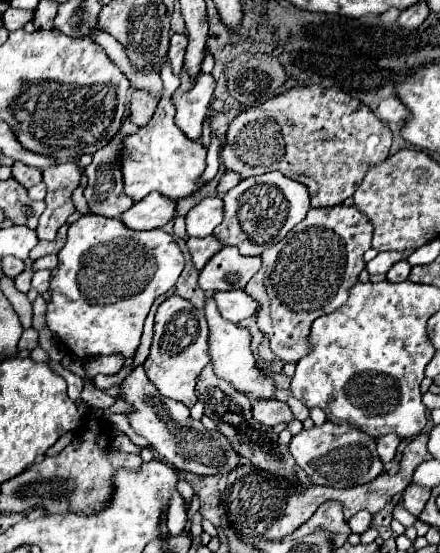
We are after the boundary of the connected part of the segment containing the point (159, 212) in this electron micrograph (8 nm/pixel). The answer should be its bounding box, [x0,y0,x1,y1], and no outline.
[121,194,175,230]

